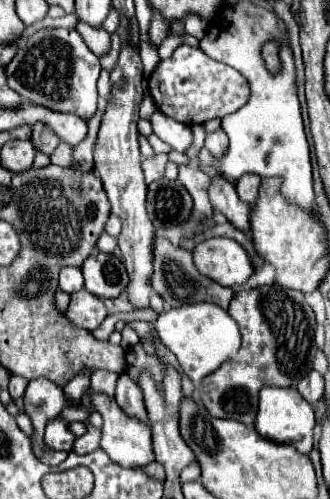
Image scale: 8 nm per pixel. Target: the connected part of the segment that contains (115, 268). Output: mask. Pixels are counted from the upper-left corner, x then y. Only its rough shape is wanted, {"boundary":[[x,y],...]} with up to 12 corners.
{"boundary":[[93,253],[83,267],[97,297],[119,297],[129,273],[117,255]]}

